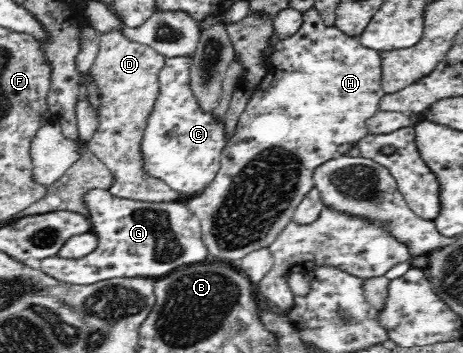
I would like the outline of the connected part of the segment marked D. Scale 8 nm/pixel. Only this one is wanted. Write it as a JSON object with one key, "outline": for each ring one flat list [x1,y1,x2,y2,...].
{"outline":[[121,31,103,33,90,74,99,87,98,122,95,134,86,142,88,149,112,172,115,182,109,192,119,198,141,202,175,202,181,194,144,171,141,143,145,127,159,94,159,70,166,58,154,48,133,42]]}

